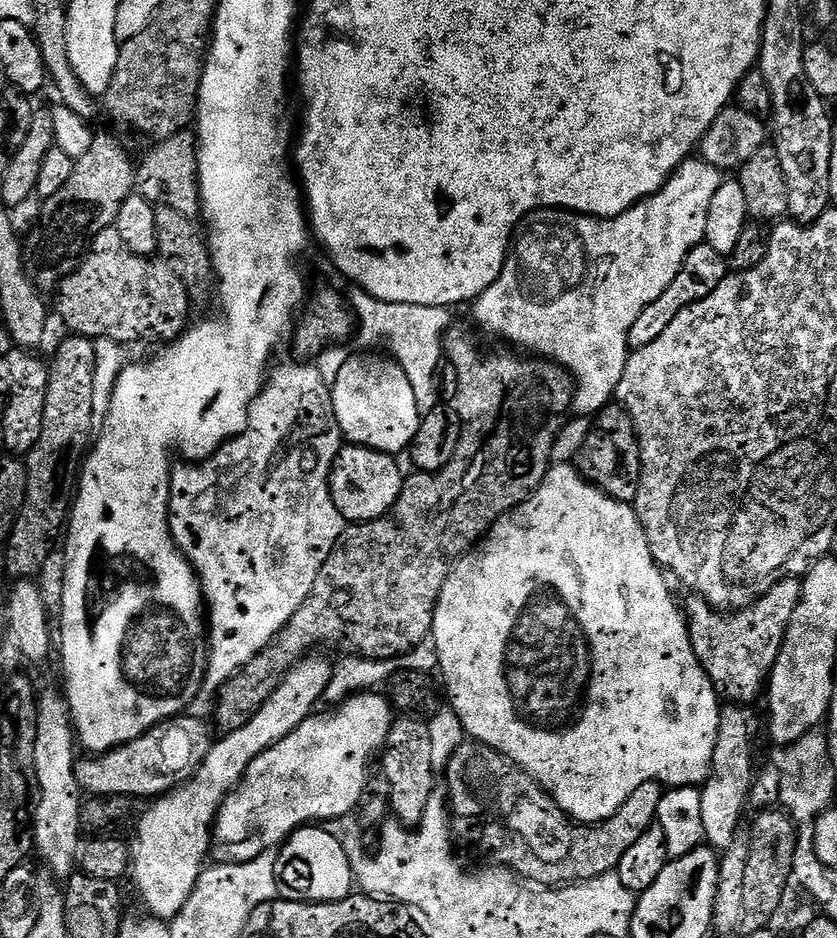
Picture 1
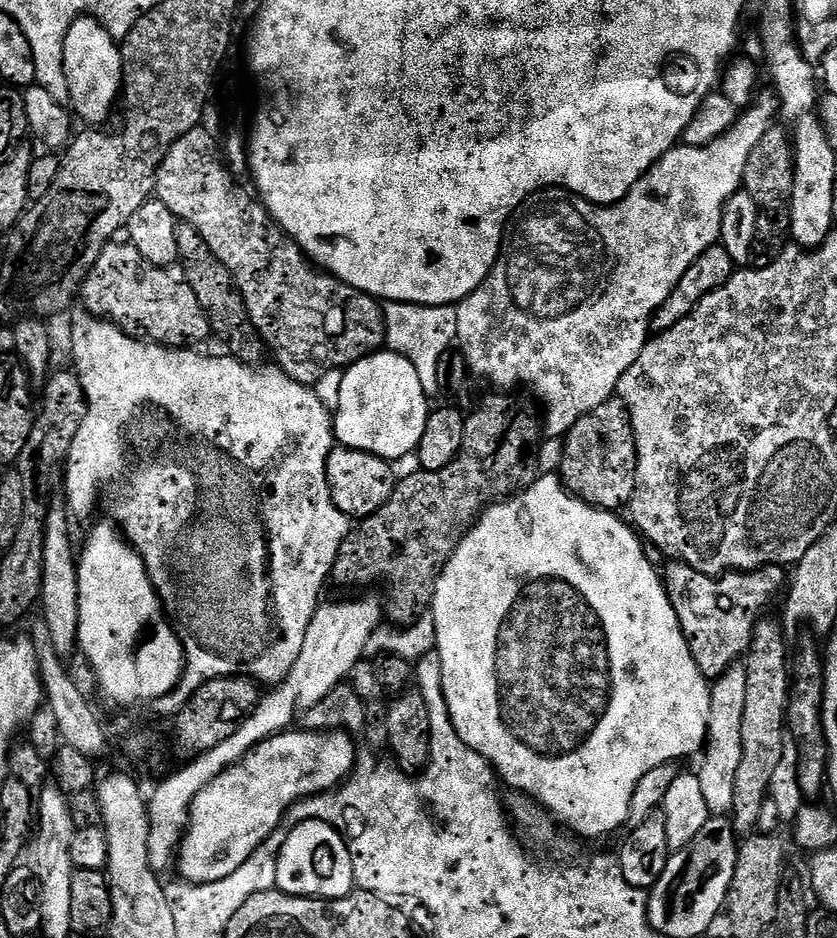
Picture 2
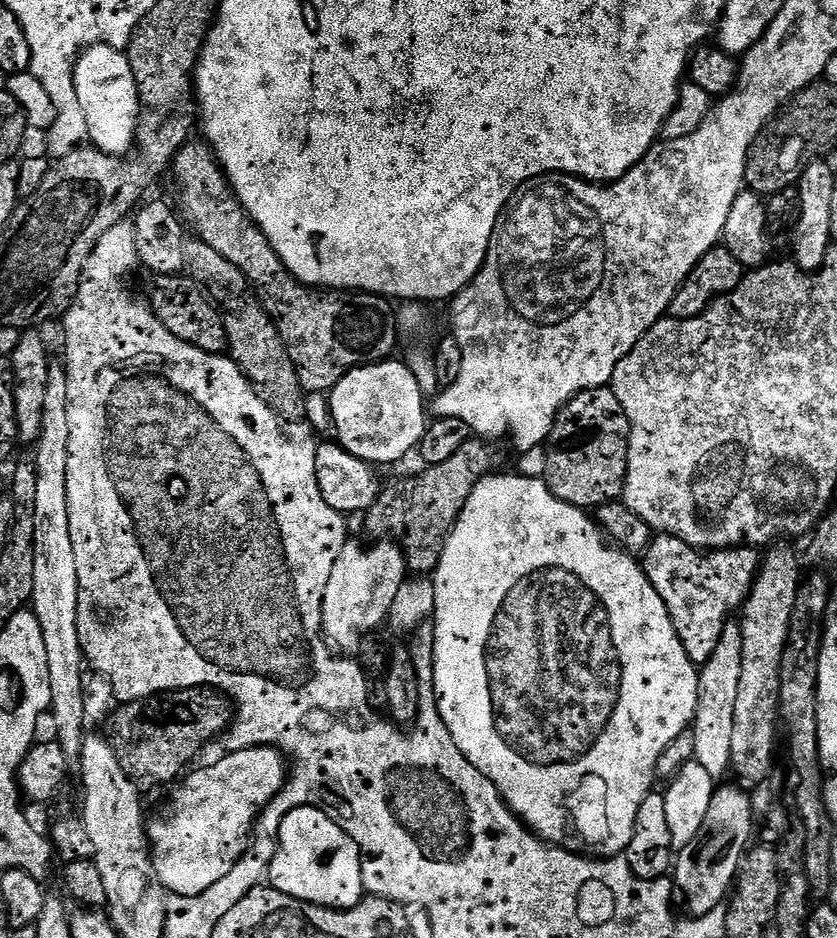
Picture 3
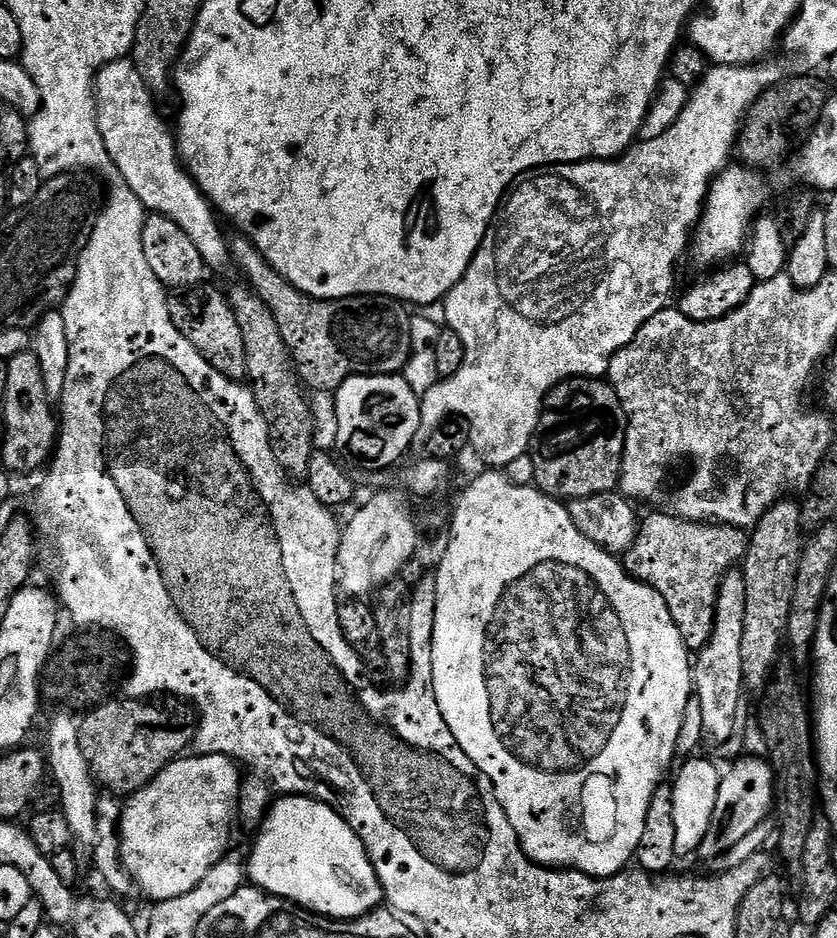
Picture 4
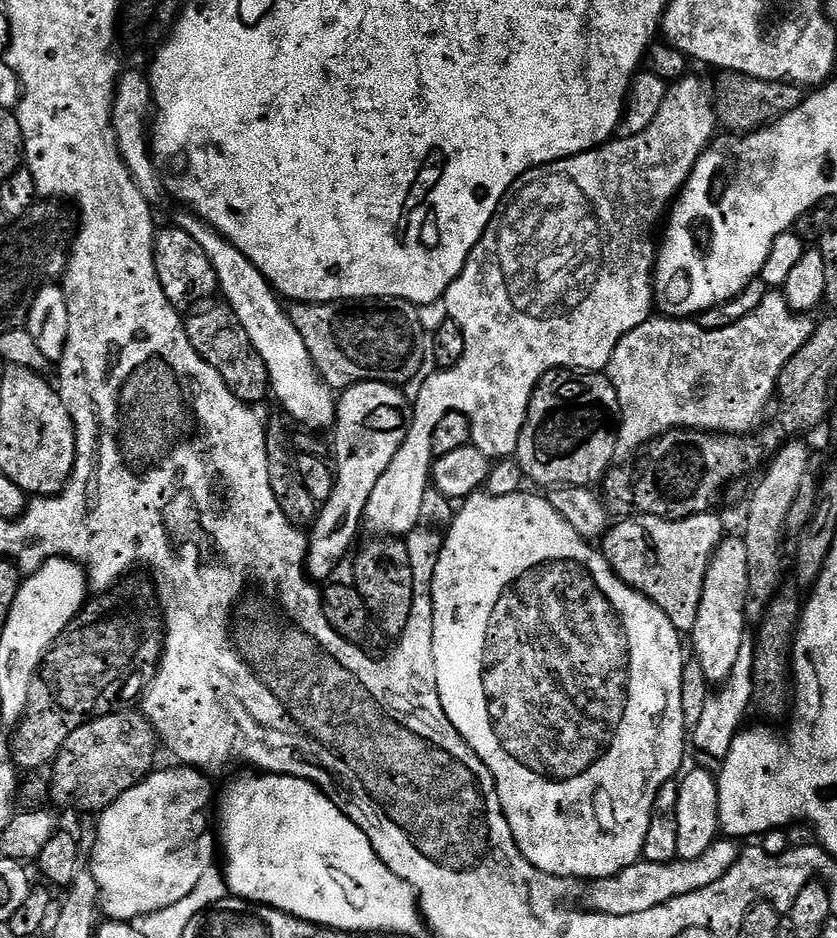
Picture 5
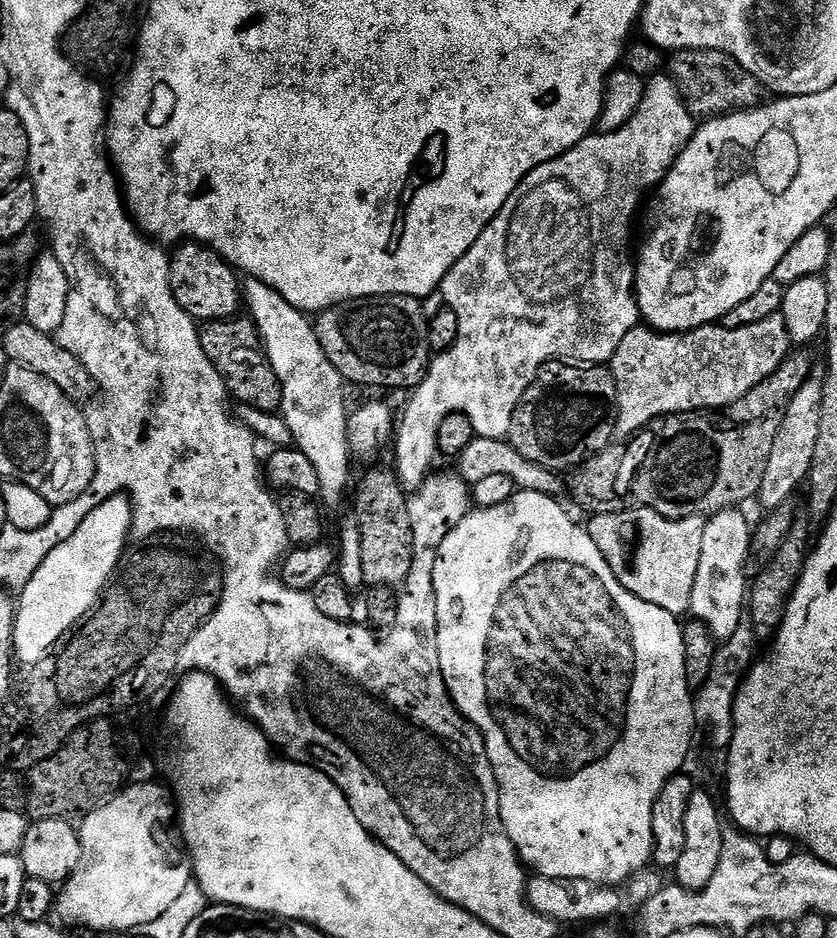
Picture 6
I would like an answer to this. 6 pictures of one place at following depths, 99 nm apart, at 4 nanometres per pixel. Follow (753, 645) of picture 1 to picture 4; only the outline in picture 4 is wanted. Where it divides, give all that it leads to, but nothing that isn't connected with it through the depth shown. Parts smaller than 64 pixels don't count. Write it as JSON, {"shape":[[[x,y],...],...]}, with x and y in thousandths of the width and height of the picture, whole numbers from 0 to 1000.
{"shape":[[[789,546],[785,550],[769,550],[761,565],[756,581],[743,593],[746,606],[757,618],[775,623],[796,642],[800,650],[800,659],[805,659],[805,667],[817,681],[823,693],[835,693],[848,684],[848,676],[853,672],[858,629],[866,614],[888,598],[894,588],[895,568],[886,563],[875,563],[871,559],[832,559],[827,554],[814,554],[812,551]]]}

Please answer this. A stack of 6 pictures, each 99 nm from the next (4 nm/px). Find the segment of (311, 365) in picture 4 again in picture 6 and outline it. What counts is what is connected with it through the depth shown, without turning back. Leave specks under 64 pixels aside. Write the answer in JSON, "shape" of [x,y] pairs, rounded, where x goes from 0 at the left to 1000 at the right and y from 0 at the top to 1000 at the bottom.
{"shape":[[[436,316],[434,320],[418,320],[415,324],[400,324],[397,328],[387,329],[375,341],[380,365],[385,367],[385,373],[399,388],[409,405],[417,410],[436,409],[440,414],[496,415],[497,410],[507,405],[514,387],[513,338],[509,335],[507,337],[507,328],[502,325],[505,323],[496,316],[467,317],[466,324],[473,327],[470,333],[462,333],[459,328],[449,333],[453,324],[456,324],[455,317]]]}

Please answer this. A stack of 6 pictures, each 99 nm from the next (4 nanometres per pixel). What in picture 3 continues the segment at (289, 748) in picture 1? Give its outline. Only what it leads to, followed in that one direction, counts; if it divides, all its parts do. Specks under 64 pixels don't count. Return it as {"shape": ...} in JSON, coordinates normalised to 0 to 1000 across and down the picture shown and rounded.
{"shape":[[[290,797],[283,802],[272,802],[264,810],[228,823],[214,833],[215,841],[207,846],[201,862],[183,874],[180,871],[174,878],[182,922],[194,945],[208,955],[235,955],[241,953],[241,949],[251,949],[251,945],[266,943],[272,938],[275,928],[280,928],[299,902],[299,892],[311,862],[337,843],[346,826],[346,819],[341,803],[332,797]]]}

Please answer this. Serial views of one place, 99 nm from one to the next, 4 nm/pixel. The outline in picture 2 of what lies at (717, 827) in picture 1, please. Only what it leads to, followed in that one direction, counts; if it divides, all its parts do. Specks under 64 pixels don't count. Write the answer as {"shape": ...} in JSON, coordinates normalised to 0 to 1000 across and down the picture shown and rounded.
{"shape":[[[866,719],[849,726],[848,770],[846,787],[839,799],[841,816],[834,820],[839,846],[847,867],[870,868],[877,855],[877,828],[886,813],[886,761],[891,758],[891,723],[888,719]]]}

